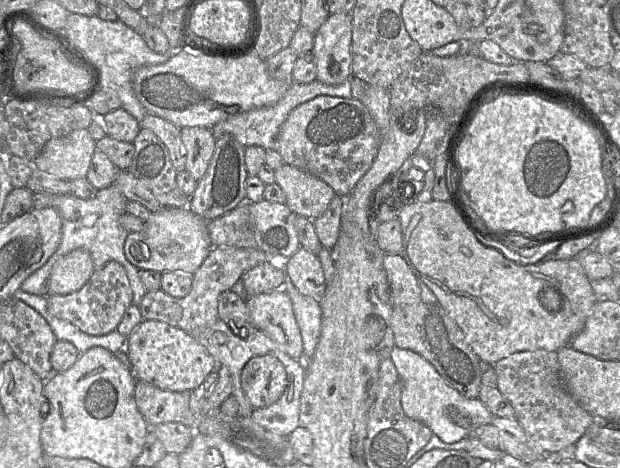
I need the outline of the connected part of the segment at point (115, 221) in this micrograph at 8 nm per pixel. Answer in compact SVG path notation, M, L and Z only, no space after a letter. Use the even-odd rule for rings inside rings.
M115 183L98 190L94 198L87 200L80 199L73 194L52 195L50 206L58 212L62 219L60 244L48 261L25 279L20 288L24 292L47 297L48 280L54 264L76 249L85 249L91 256L95 270L102 268L109 261L116 261L125 268L133 292L133 304L138 306L147 291L140 280L139 268L131 264L124 253L124 243L129 232L120 224L119 218L127 213L127 202L128 199ZM75 211L78 212L76 219Z

